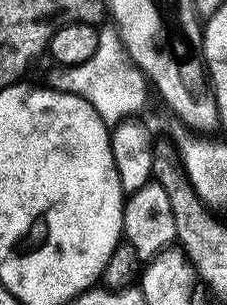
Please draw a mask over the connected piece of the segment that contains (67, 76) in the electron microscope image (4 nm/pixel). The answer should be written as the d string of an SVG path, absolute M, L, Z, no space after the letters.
M110 21L103 22L99 26L96 52L88 61L80 66L54 65L51 68L44 79L45 84L54 91L72 93L88 101L109 127L139 114L138 111L143 107L147 93L150 93L147 78L138 67L130 65L123 39L117 26Z

